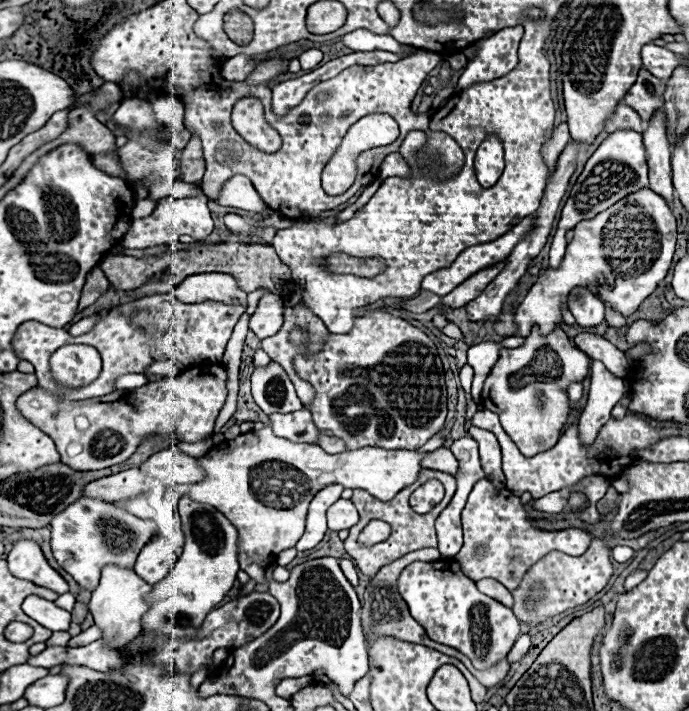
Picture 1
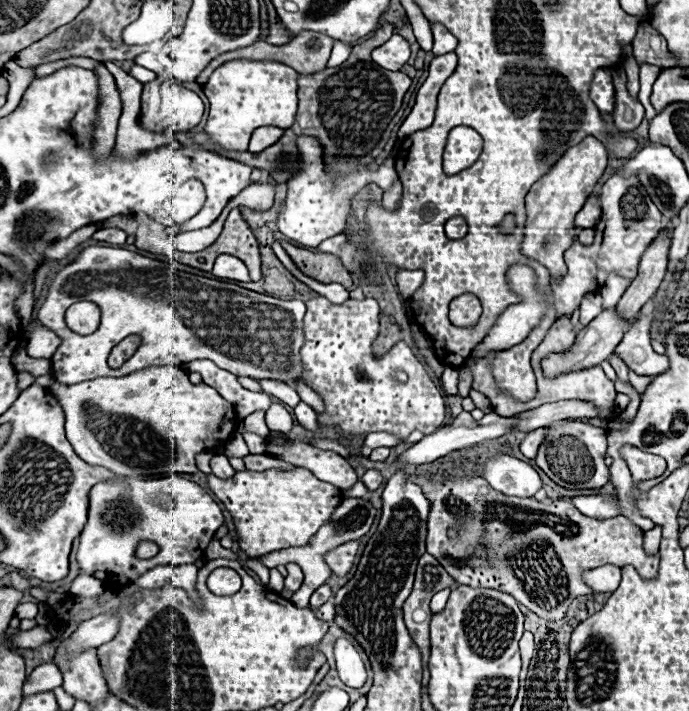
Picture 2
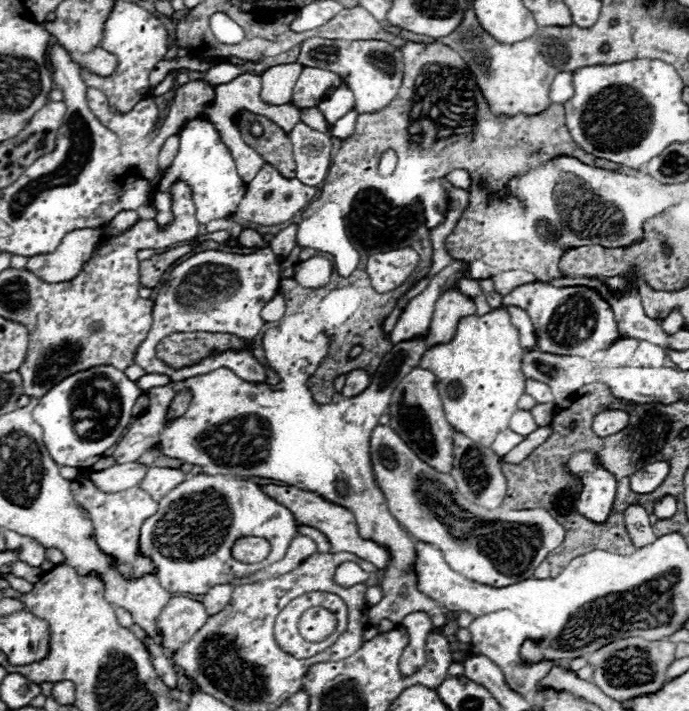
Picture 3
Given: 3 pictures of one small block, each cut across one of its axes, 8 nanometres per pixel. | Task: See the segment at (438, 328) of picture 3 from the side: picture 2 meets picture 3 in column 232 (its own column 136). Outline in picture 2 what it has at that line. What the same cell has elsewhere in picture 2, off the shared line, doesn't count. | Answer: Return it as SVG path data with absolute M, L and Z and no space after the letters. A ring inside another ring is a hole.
M154 366L122 378L96 378L72 386L52 384L50 392L58 398L66 414L66 436L74 452L92 466L106 466L120 476L142 476L142 474L168 474L186 472L194 474L196 454L216 450L236 430L234 406L228 400L206 386L190 384L188 374L178 366Z

